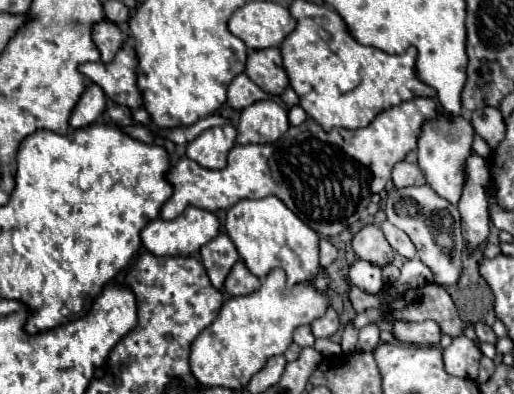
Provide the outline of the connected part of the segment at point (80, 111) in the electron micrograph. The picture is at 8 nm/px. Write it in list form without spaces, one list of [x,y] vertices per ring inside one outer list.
[[[90,83],[90,85],[86,87],[86,91],[82,93],[80,101],[76,103],[72,115],[70,115],[70,125],[72,125],[74,129],[82,129],[82,127],[92,125],[94,119],[98,119],[98,117],[102,115],[104,107],[106,107],[104,91],[102,91],[98,85]]]

